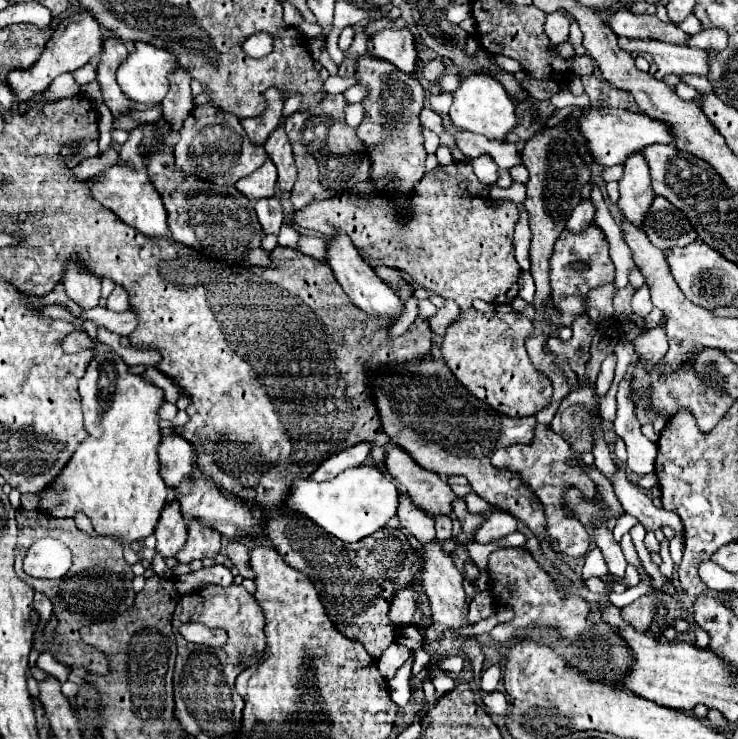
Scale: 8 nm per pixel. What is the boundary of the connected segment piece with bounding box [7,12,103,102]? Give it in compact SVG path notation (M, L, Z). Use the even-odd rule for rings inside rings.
M81 12L81 14L71 16L69 20L63 22L63 26L59 26L53 32L53 36L47 42L43 54L39 56L39 60L31 68L27 68L27 70L9 70L7 72L7 84L9 84L9 88L15 96L15 102L25 102L31 96L47 90L47 86L59 74L75 72L77 68L85 66L93 56L97 56L101 52L101 46L103 46L103 30L101 30L99 22L89 12Z

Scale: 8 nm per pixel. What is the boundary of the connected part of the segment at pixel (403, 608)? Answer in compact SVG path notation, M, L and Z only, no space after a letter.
M399 590L391 598L391 608L389 608L389 620L395 626L405 626L409 624L411 616L417 610L417 594L413 590Z

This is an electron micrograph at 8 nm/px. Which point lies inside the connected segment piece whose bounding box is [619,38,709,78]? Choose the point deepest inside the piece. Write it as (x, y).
(672, 59)

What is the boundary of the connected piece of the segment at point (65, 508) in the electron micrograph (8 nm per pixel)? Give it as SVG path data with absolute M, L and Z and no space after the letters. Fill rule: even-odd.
M101 352L101 354L89 364L87 374L81 378L81 382L79 382L79 394L81 394L81 406L83 406L83 426L85 426L85 430L87 430L89 436L83 440L83 444L79 444L79 448L77 448L75 454L71 456L71 462L65 464L63 472L59 472L59 476L55 476L55 482L53 482L53 484L47 484L47 492L43 492L43 494L39 496L39 498L41 498L39 510L45 512L45 514L49 514L51 518L75 518L77 512L83 512L83 514L91 520L91 526L93 526L93 530L95 530L99 536L115 538L119 544L131 544L131 542L135 542L135 540L143 540L143 538L147 538L149 534L153 534L155 524L157 524L157 520L159 520L159 516L161 516L161 510L163 510L163 506L165 506L165 502L167 502L167 492L169 492L167 484L165 484L163 478L159 476L159 458L157 458L157 446L159 446L159 442L161 442L161 434L159 434L159 414L157 414L157 410L159 410L159 406L165 402L165 400L163 400L163 390L159 390L159 388L153 386L153 384L147 384L141 376L135 376L135 374L127 372L127 364L119 358L119 354L115 354L115 352Z

